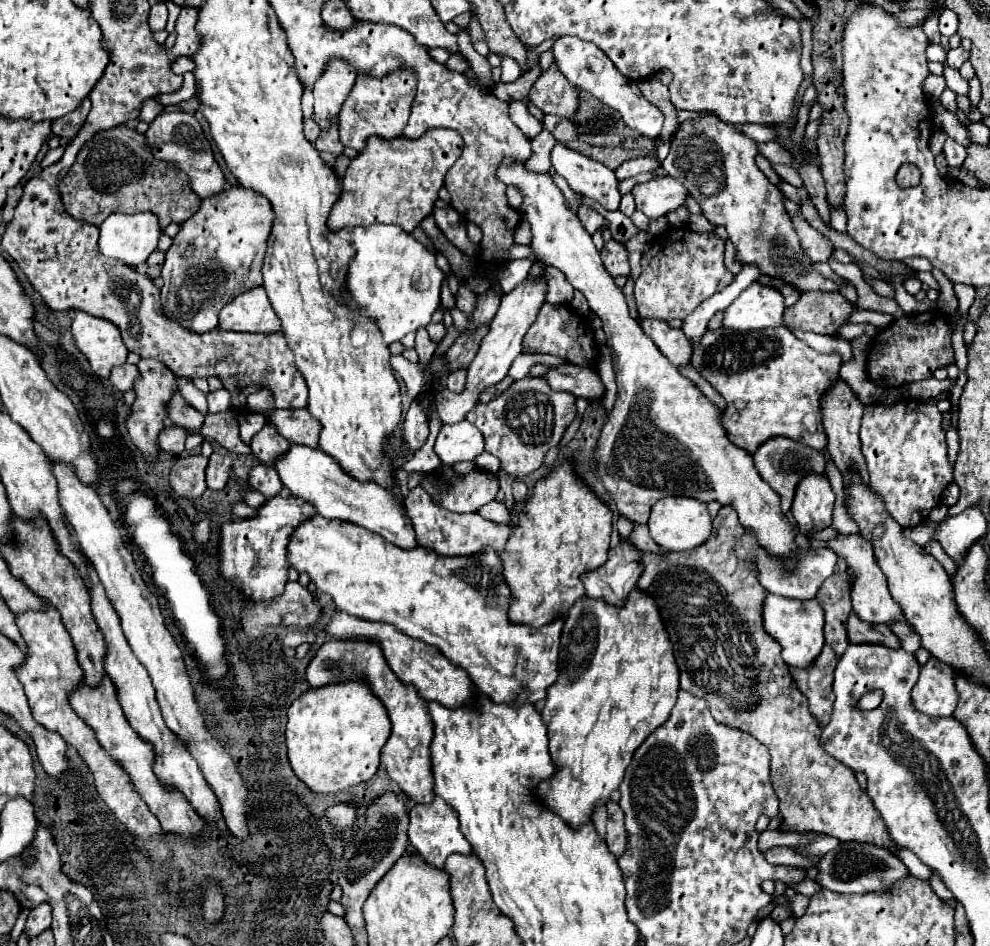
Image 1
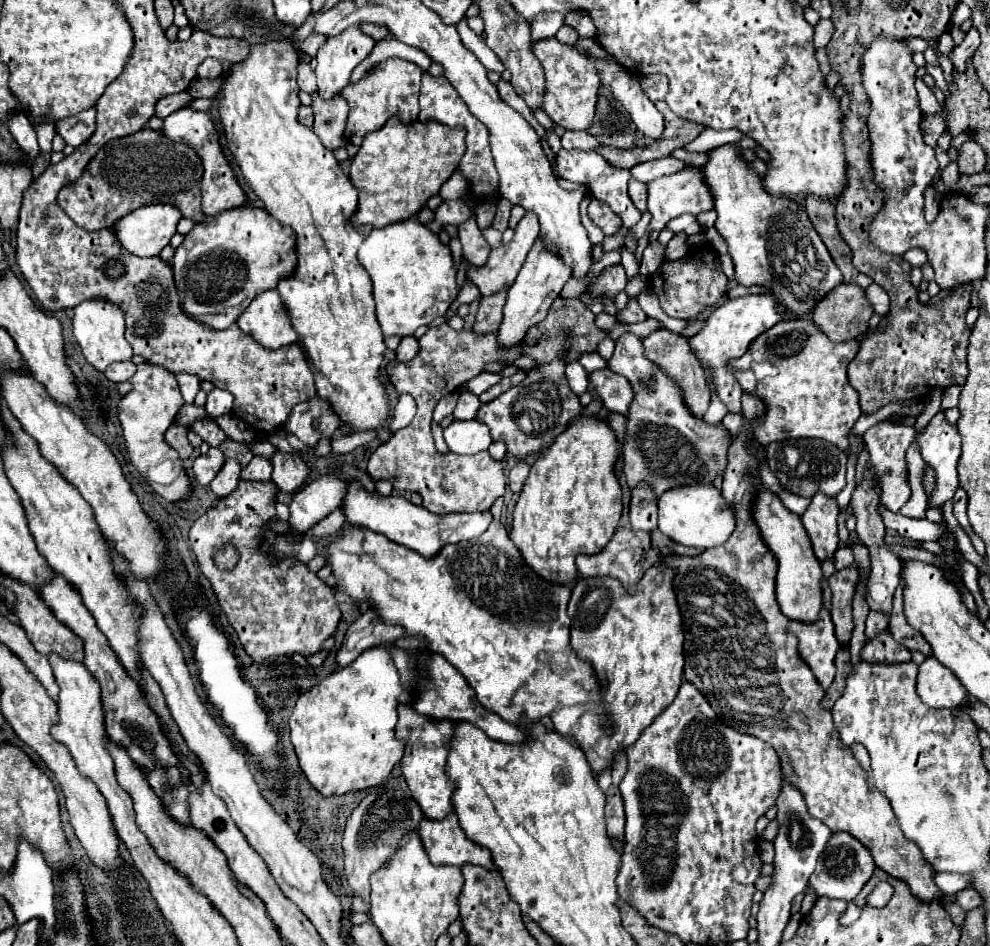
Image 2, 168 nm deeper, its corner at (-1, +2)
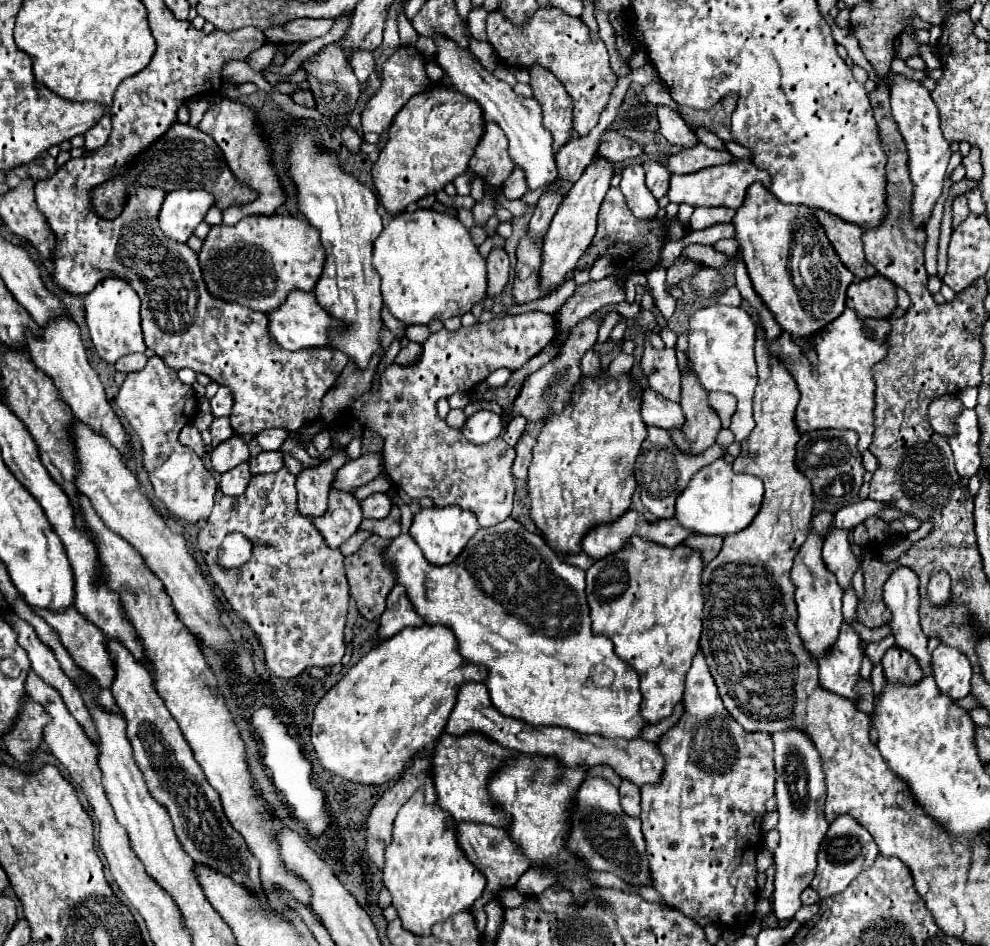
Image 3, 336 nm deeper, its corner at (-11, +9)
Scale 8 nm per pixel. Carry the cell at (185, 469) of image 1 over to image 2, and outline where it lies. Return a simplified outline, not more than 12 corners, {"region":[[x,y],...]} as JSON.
{"region":[[210,448],[194,460],[194,478],[208,486],[226,458],[220,448]]}

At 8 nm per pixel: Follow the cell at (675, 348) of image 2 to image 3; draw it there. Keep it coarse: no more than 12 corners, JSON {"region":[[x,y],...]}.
{"region":[[686,359],[680,407],[692,453],[714,445],[720,417]]}

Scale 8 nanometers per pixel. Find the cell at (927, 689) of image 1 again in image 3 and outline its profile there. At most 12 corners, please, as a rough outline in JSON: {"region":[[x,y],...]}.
{"region":[[948,645],[932,651],[930,667],[944,695],[972,691],[972,665]]}

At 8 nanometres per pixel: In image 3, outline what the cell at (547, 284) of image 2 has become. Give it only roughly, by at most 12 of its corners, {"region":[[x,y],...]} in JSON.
{"region":[[606,159],[558,207],[542,245],[540,291],[576,269],[610,187]]}

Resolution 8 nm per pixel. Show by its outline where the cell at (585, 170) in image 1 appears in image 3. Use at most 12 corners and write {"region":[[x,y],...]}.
{"region":[[642,165],[622,171],[620,191],[638,219],[652,219],[658,203],[644,185]]}

